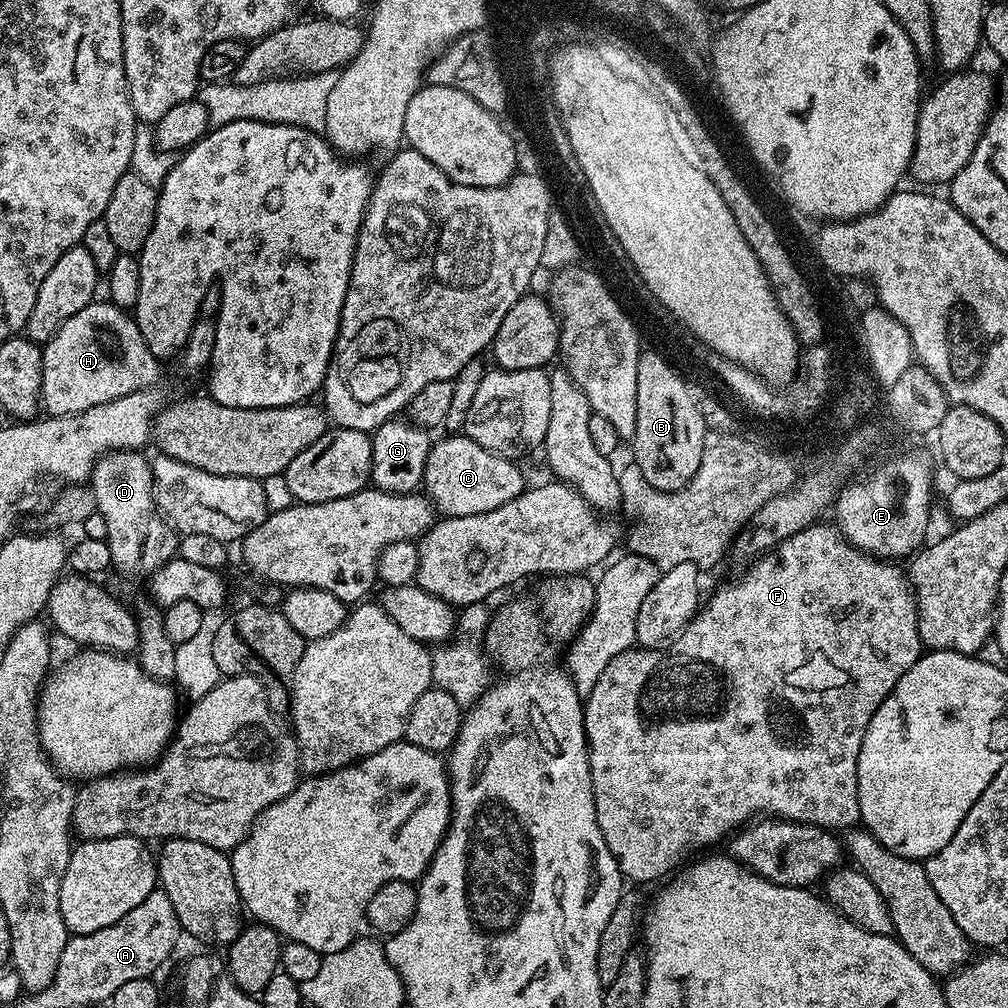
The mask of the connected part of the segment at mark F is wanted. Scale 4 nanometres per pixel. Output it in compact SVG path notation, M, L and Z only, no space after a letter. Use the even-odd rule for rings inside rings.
M817 522L806 530L786 538L777 548L764 553L755 564L747 565L743 569L744 576L738 577L733 584L722 585L709 600L707 597L706 603L692 617L692 621L684 627L683 632L663 650L639 646L630 647L622 654L618 654L618 658L614 658L614 662L610 662L610 666L606 666L606 670L602 670L602 678L598 678L598 682L594 682L594 690L590 690L590 694L584 700L584 733L588 739L594 806L598 814L598 826L602 830L602 838L606 838L606 846L610 846L610 854L614 854L625 881L637 880L640 884L648 884L651 880L661 879L660 881L663 881L669 875L667 872L683 856L688 856L691 852L698 851L699 848L708 848L711 844L718 843L719 840L725 839L724 841L727 841L737 830L765 814L782 820L796 820L799 824L817 824L819 828L829 830L837 830L836 828L847 830L855 828L861 823L860 807L858 806L858 770L856 767L858 766L858 750L862 750L862 738L866 738L866 726L870 726L870 718L874 718L874 710L878 710L878 706L882 706L882 702L886 702L890 690L894 690L894 686L898 686L898 678L902 678L902 674L906 674L906 670L910 670L910 666L914 666L914 662L920 660L922 645L918 634L916 598L912 595L912 586L905 569L899 563L877 560L875 556L870 556L867 552L860 552L831 523L828 523L829 525L824 523Z

